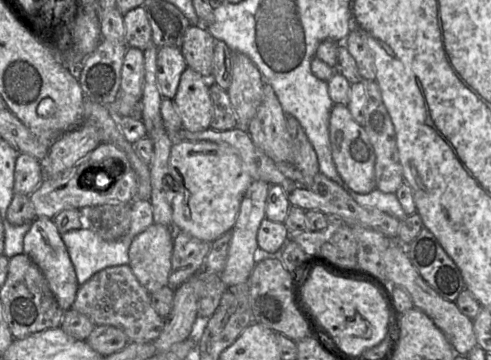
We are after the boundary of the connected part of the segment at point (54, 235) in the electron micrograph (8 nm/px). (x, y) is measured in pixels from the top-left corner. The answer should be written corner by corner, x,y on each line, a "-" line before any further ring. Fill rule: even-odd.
36,217
33,220
29,231
24,236
23,253
39,267
62,310
65,312
70,310
75,301
79,284
67,248
53,219

